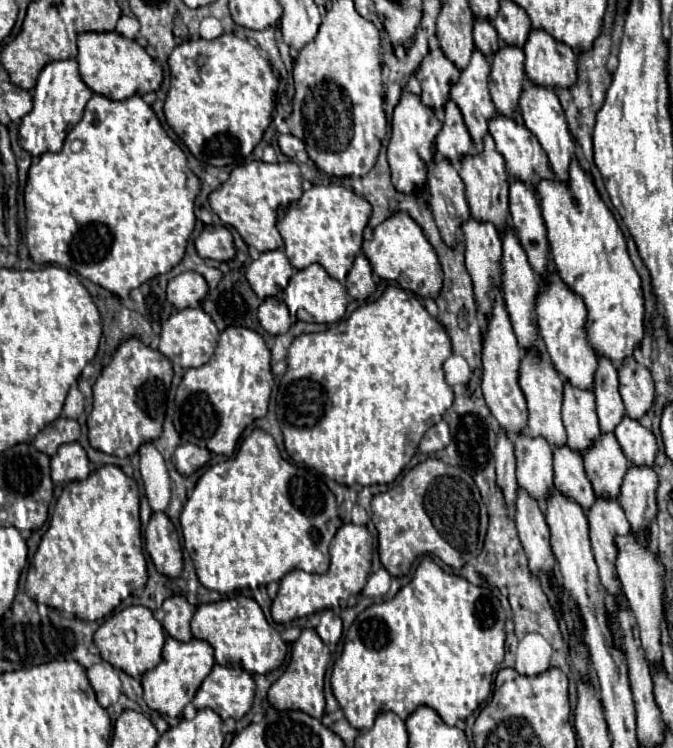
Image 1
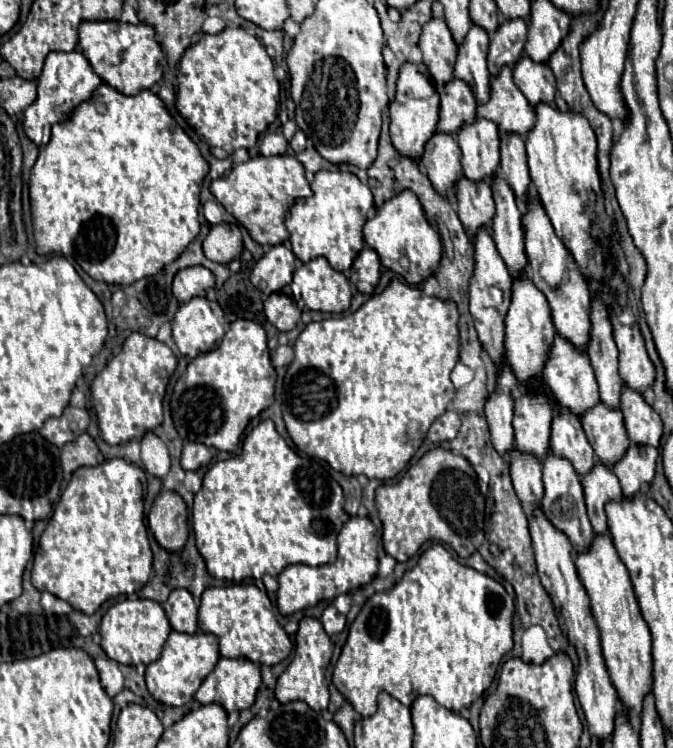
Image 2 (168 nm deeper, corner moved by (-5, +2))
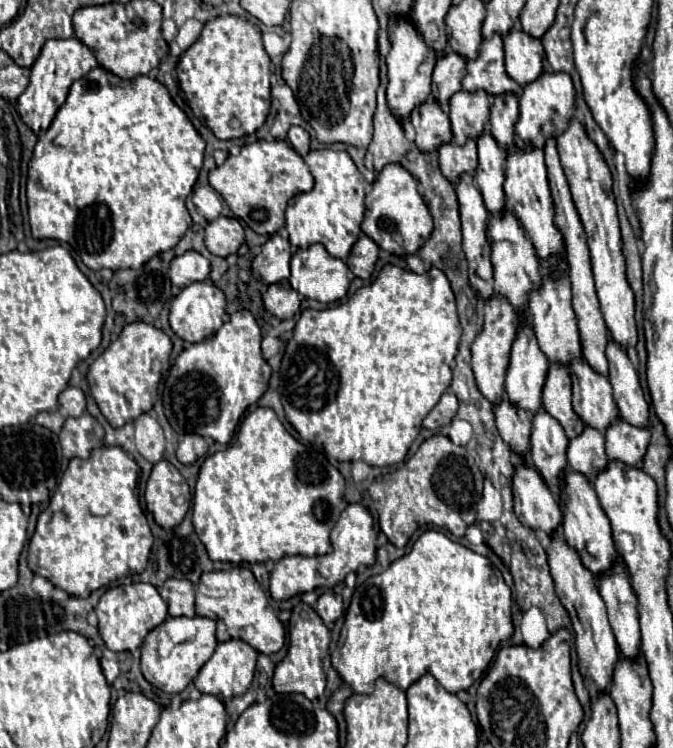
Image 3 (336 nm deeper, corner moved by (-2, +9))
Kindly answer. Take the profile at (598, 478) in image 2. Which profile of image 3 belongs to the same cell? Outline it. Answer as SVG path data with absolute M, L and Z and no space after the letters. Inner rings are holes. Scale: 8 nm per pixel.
M585 427L585 431L569 441L567 449L569 467L577 469L577 473L585 473L589 481L595 481L597 473L609 465L605 455L605 437L597 429Z

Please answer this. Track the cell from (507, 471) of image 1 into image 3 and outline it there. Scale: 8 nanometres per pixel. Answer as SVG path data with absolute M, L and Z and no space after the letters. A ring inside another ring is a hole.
M491 297L485 303L483 331L471 345L471 353L473 353L473 373L477 379L477 387L493 407L497 405L497 401L503 401L505 397L505 365L509 365L509 345L513 345L515 327L517 327L517 315L513 307L505 299Z

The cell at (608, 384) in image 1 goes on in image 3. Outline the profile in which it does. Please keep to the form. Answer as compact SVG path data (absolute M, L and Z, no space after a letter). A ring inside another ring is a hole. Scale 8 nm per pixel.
M549 139L547 145L545 145L545 163L547 163L547 171L549 171L549 185L551 185L553 201L555 201L555 223L557 223L557 227L563 233L563 239L565 239L565 259L567 259L567 267L569 267L569 281L571 281L571 287L573 287L573 311L577 315L583 357L589 361L589 365L593 365L593 369L597 369L597 373L605 373L605 377L607 377L609 375L609 363L607 363L607 357L605 357L605 349L607 349L607 343L609 343L609 333L607 333L605 321L601 317L599 299L597 299L597 291L595 291L595 283L593 283L587 235L585 235L585 229L581 225L579 213L573 205L569 185L567 185L563 167L559 163L559 155L557 155L557 147L555 147L553 139Z

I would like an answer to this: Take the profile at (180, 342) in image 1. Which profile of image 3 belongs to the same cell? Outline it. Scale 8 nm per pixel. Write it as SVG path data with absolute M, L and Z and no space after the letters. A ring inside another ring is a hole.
M199 281L191 283L189 287L181 289L181 293L173 299L171 311L169 311L169 323L177 337L181 337L187 343L201 343L207 337L213 337L217 329L223 325L225 315L225 295L221 289L217 289L213 283Z

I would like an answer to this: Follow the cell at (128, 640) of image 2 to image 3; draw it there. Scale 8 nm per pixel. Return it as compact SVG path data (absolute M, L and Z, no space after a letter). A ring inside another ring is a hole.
M149 583L117 585L105 591L95 607L99 619L99 633L111 651L135 651L141 649L149 631L167 619L167 603L161 599L157 589Z

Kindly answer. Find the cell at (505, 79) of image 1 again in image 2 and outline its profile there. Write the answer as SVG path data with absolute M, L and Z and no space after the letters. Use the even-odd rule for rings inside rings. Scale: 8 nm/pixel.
M514 18L514 20L502 20L496 32L490 34L490 46L488 46L490 72L496 72L500 64L516 64L516 60L524 54L526 30L528 30L526 20Z

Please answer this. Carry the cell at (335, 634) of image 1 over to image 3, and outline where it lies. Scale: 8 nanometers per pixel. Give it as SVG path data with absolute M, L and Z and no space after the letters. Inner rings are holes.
M327 591L319 597L319 605L317 605L317 615L323 619L325 625L335 623L341 615L343 615L343 601L341 595Z

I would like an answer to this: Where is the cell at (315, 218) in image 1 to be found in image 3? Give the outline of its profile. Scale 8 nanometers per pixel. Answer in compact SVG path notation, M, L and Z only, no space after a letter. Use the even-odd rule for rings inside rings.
M311 151L305 157L305 163L311 169L315 187L307 193L295 195L287 205L285 229L289 231L289 241L299 249L321 243L333 257L347 259L351 247L361 235L359 225L365 211L365 179L345 151Z

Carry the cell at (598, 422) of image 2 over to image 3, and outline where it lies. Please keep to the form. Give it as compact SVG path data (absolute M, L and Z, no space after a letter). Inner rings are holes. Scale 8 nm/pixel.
M585 359L573 361L569 373L573 379L575 413L585 425L593 425L593 429L601 429L601 433L605 433L609 421L619 417L607 377L595 373Z

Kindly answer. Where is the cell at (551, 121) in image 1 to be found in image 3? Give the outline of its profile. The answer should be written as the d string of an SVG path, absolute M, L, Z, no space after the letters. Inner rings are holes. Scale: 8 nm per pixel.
M509 31L503 39L505 43L505 69L507 75L521 85L533 81L533 77L541 77L543 73L543 45L539 39L523 33L523 31Z

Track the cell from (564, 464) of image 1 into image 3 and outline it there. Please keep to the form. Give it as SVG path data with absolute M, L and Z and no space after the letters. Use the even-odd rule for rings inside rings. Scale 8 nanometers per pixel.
M551 365L547 373L547 381L543 387L543 409L559 421L567 439L577 437L581 429L585 429L583 421L571 407L571 377L569 369L561 365Z

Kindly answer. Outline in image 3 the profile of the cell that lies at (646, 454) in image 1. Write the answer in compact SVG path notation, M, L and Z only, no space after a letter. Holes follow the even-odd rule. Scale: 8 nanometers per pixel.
M609 341L605 353L609 359L609 383L613 387L613 399L619 407L619 415L631 425L645 425L651 429L649 405L627 353L613 341Z

